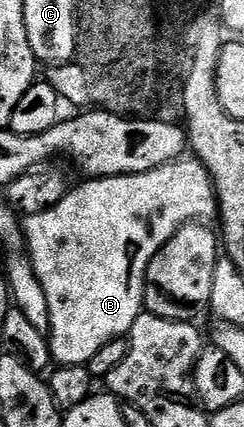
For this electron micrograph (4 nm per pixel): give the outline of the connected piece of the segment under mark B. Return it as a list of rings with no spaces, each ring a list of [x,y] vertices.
[[[182,158],[173,160],[167,166],[159,166],[150,172],[140,172],[130,176],[102,176],[100,178],[89,178],[86,184],[70,187],[65,197],[60,200],[54,208],[46,212],[40,212],[34,216],[25,216],[23,220],[24,236],[27,245],[27,255],[34,272],[46,291],[47,306],[50,308],[50,318],[55,325],[57,344],[55,340],[55,360],[58,365],[62,364],[84,364],[88,365],[91,358],[99,353],[103,347],[113,340],[128,337],[131,326],[135,326],[135,318],[139,318],[145,307],[145,275],[151,258],[165,243],[173,237],[185,224],[190,222],[209,222],[218,215],[217,192],[213,189],[213,177],[209,171],[195,158]]]

